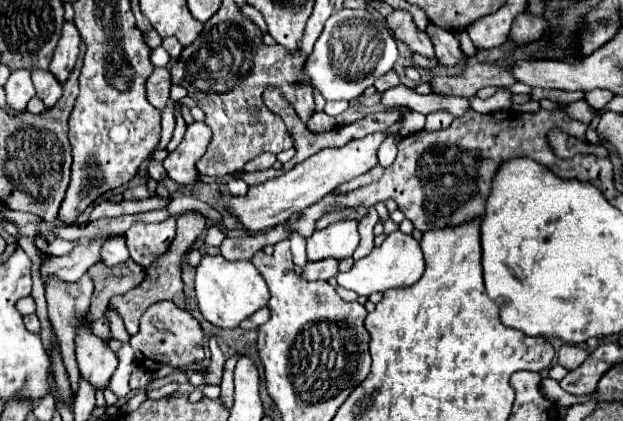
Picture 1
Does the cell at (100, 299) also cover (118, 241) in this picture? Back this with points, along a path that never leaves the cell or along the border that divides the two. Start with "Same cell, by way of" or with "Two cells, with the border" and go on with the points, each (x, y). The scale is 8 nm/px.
Two cells, with the border (101, 261), (107, 264), (107, 266), (116, 266), (117, 264), (122, 264), (123, 262), (126, 262), (130, 257)

